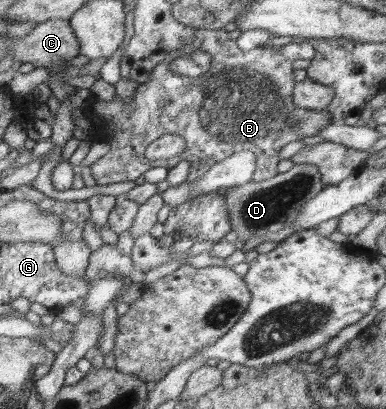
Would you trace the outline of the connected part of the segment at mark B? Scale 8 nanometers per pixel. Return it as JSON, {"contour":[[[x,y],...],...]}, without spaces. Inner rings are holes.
{"contour":[[[197,28],[192,29],[193,32],[195,32],[195,35],[193,35],[193,44],[196,45],[195,49],[203,49],[203,51],[207,51],[211,55],[211,68],[209,68],[207,72],[204,72],[201,74],[201,76],[195,76],[195,78],[191,78],[191,76],[177,76],[175,72],[171,72],[168,59],[165,59],[165,61],[159,62],[159,64],[153,68],[153,71],[151,71],[151,76],[146,83],[135,86],[131,89],[133,92],[131,102],[127,103],[121,101],[120,98],[105,101],[96,97],[92,97],[92,99],[87,102],[85,114],[87,114],[87,118],[89,118],[91,126],[93,126],[92,131],[94,132],[94,138],[92,142],[99,142],[101,140],[109,142],[109,146],[111,146],[111,149],[109,149],[109,152],[103,156],[102,160],[98,160],[91,166],[91,176],[93,177],[93,180],[95,180],[96,184],[101,186],[111,185],[112,183],[135,181],[151,168],[159,168],[159,166],[163,166],[163,168],[169,170],[174,168],[183,160],[189,162],[190,166],[195,166],[195,174],[197,174],[197,176],[201,176],[201,174],[203,174],[203,172],[205,173],[205,170],[207,171],[213,163],[224,160],[224,158],[233,155],[235,151],[242,150],[248,150],[255,153],[257,165],[256,170],[259,172],[259,178],[255,178],[255,181],[261,182],[269,178],[273,179],[273,176],[278,174],[277,166],[280,162],[279,151],[281,148],[283,148],[283,146],[285,146],[285,144],[289,144],[289,142],[293,142],[294,140],[303,140],[303,138],[306,136],[317,135],[319,134],[319,129],[323,129],[323,127],[327,127],[329,123],[333,123],[333,118],[331,118],[329,110],[309,110],[309,108],[299,108],[298,106],[295,106],[295,103],[293,102],[293,87],[295,87],[295,83],[297,83],[293,76],[293,62],[298,59],[312,59],[315,56],[315,49],[309,44],[309,42],[307,42],[307,40],[299,40],[297,42],[291,42],[291,44],[283,45],[281,50],[273,50],[269,46],[261,46],[251,49],[250,51],[244,51],[237,46],[236,40],[231,39],[229,35],[227,35],[228,32],[225,31],[224,28],[211,30]],[[162,134],[177,134],[182,136],[186,140],[187,147],[185,147],[185,150],[183,150],[183,152],[181,152],[181,154],[179,154],[177,157],[168,158],[168,160],[148,160],[148,158],[145,157],[145,150],[147,150],[147,146],[149,146],[149,144],[151,144],[151,142],[154,140],[157,140],[157,138],[159,138],[159,136]]]}

